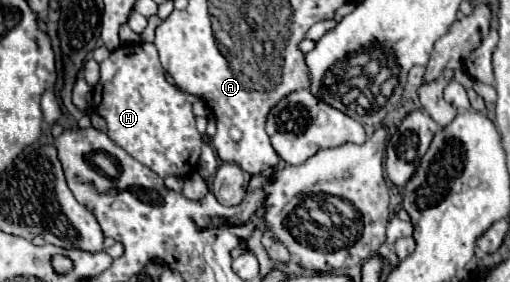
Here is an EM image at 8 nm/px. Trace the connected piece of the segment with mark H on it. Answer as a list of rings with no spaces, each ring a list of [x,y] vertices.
[[[153,43],[121,45],[111,51],[111,55],[101,63],[101,79],[93,89],[95,111],[107,121],[107,135],[125,149],[133,159],[153,169],[159,177],[181,177],[181,167],[185,173],[191,173],[201,155],[201,135],[195,127],[195,115],[191,111],[195,97],[169,85],[163,77],[163,67]]]

